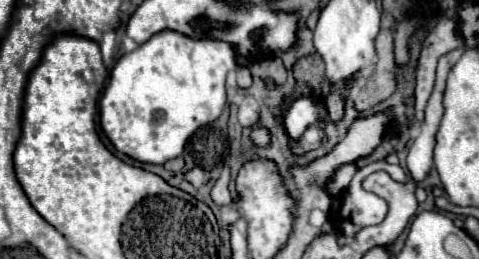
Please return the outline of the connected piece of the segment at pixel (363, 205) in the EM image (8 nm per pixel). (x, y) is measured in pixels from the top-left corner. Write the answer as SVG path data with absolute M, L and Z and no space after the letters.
M373 162L355 172L351 184L345 190L345 196L339 206L339 216L337 216L339 230L351 238L355 238L355 234L361 228L383 222L387 214L387 202L381 196L373 192L365 192L361 188L361 180L367 174L377 172L377 170L385 170L393 180L399 180L399 182L405 180L403 168L397 164L387 164L387 162Z

